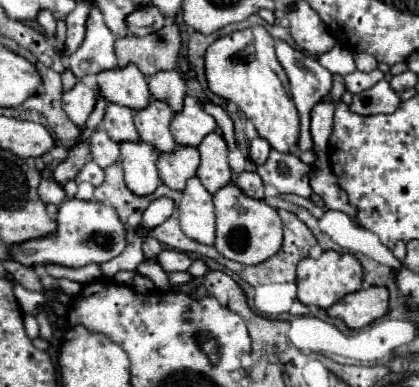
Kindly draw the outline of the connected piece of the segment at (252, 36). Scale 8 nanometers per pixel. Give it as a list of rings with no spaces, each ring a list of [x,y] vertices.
[[[262,26],[218,38],[206,50],[206,80],[214,94],[238,104],[246,118],[252,120],[258,136],[262,136],[274,150],[288,154],[290,148],[296,146],[300,134],[298,110],[288,94],[286,72],[276,60],[274,40]]]

